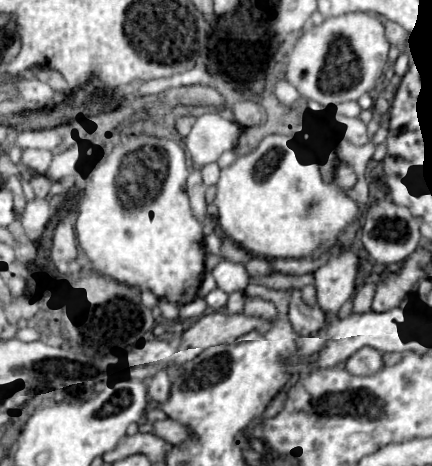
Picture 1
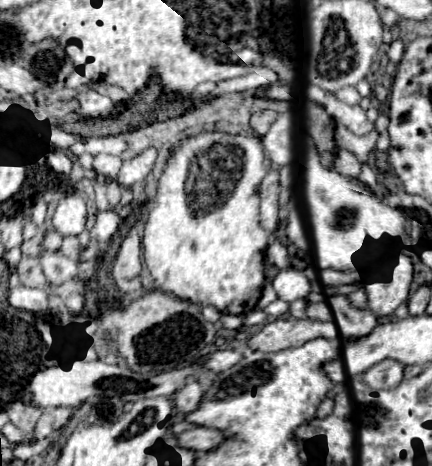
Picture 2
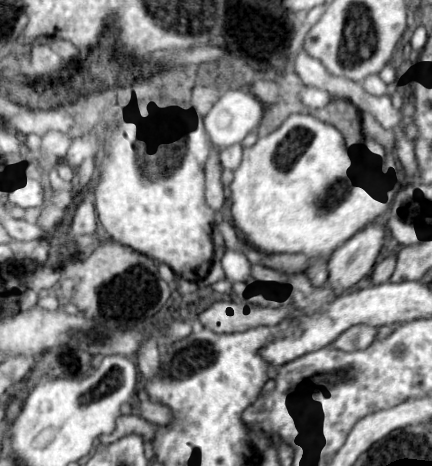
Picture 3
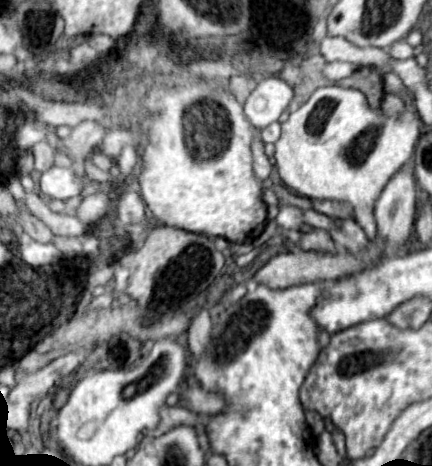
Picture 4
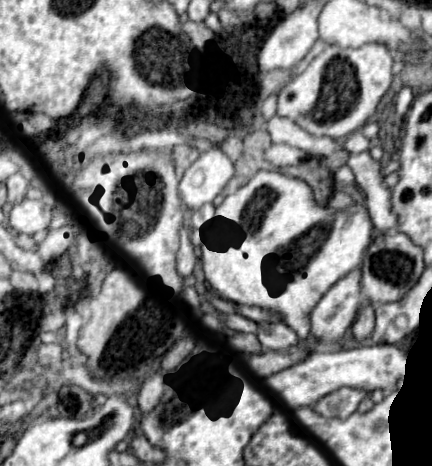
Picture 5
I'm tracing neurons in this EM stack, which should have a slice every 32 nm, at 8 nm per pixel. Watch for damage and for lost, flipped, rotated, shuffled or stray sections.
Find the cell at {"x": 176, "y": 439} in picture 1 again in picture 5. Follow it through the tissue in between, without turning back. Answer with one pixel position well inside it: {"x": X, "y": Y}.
{"x": 141, "y": 450}

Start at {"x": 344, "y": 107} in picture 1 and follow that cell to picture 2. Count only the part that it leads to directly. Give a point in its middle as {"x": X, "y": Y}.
{"x": 349, "y": 96}

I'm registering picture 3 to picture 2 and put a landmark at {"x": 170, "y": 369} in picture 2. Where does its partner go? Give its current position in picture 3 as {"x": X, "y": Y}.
{"x": 132, "y": 326}

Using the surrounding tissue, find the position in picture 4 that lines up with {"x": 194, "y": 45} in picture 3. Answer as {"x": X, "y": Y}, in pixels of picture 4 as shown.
{"x": 226, "y": 37}

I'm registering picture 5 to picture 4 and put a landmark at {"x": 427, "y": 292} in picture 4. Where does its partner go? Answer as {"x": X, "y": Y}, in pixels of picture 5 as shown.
{"x": 355, "y": 385}

